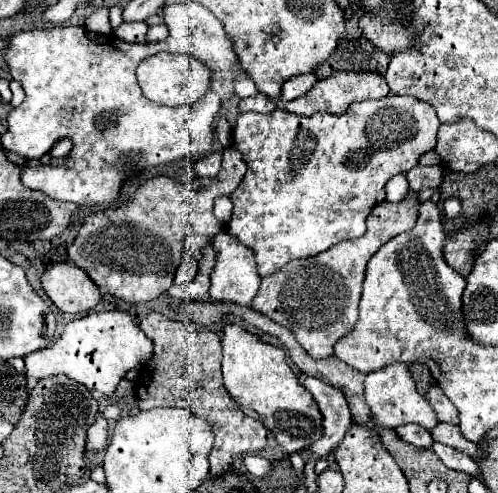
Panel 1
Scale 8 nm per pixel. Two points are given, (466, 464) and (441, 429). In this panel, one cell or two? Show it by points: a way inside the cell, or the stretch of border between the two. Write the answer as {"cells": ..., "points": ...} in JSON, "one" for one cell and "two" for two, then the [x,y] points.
{"cells":"two","points":[[433,442],[443,443],[444,445],[457,449],[458,451],[462,451],[462,453],[465,453],[468,457],[471,457],[474,461],[477,462]]}

